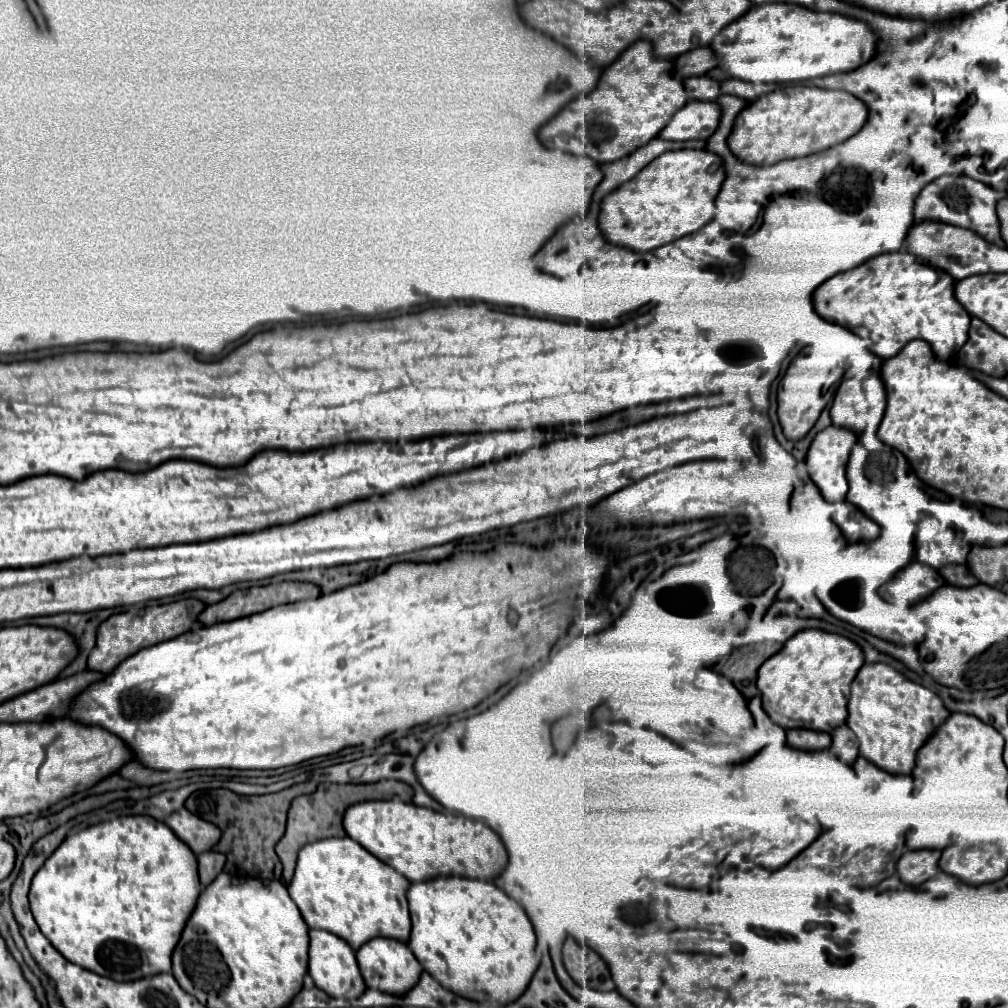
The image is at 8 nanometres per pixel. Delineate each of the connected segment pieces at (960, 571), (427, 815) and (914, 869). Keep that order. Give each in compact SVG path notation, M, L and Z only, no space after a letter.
M946 564L942 568L938 568L938 572L942 574L942 578L952 584L952 586L960 586L960 588L968 588L972 584L978 584L978 580L972 576L972 572L964 566L964 564Z
M368 800L352 804L344 812L346 834L360 842L370 854L392 866L410 882L430 880L434 876L464 876L476 880L494 880L508 862L500 836L484 822L434 812L400 800Z
M906 850L896 864L898 876L908 886L920 886L938 872L940 850Z

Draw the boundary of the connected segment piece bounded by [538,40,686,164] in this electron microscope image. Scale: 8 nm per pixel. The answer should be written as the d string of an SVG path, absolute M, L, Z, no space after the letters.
M640 40L604 68L596 88L588 96L578 96L572 104L564 106L558 116L546 122L538 130L538 140L546 148L588 156L604 164L644 146L684 104L682 80L672 76L672 62L654 58L650 44Z

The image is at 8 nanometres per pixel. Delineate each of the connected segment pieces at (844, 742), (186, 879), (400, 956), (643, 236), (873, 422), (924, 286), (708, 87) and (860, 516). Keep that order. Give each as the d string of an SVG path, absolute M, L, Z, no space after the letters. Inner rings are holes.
M842 724L832 730L832 746L830 750L844 760L846 764L852 764L858 758L858 748L856 748L856 736L852 736L852 730Z
M118 816L68 836L32 878L30 910L40 932L70 962L124 982L170 970L170 956L200 894L194 852L152 816Z
M372 938L356 952L356 960L358 960L360 972L366 980L366 986L388 992L388 994L408 992L422 974L422 966L416 960L416 956L412 954L412 950L408 948L408 944L402 940L394 940L394 938Z
M664 152L602 200L598 228L610 244L634 252L650 252L708 224L714 218L714 198L720 192L722 180L724 164L712 152Z
M866 352L866 356L870 356L870 360L866 358L866 362L872 362L872 376L866 376L866 378L846 378L846 380L842 380L840 382L840 388L836 392L834 404L830 408L832 424L856 432L856 440L858 440L858 434L864 432L864 428L872 428L876 432L878 426L880 426L882 414L886 410L886 388L882 384L880 370L876 372L876 368L874 368L876 356L872 352L870 354ZM878 384L882 384L882 388L878 388Z
M908 250L880 254L854 270L826 280L814 292L814 310L828 322L840 324L868 342L880 358L892 358L910 340L926 340L936 358L952 358L968 340L970 314L954 296L948 272L932 268Z
M694 76L684 80L684 90L690 96L690 100L712 102L720 94L720 84L708 76Z
M842 502L838 504L842 506L836 514L834 514L834 522L838 524L838 528L842 530L842 534L846 536L848 542L864 542L864 540L876 540L880 536L880 526L870 520L868 516L864 516L864 512L860 512L860 508Z

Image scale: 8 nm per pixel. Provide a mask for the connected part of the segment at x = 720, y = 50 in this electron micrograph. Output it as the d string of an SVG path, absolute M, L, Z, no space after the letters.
M760 4L734 20L720 32L710 48L718 56L718 66L732 78L744 82L802 82L828 74L850 72L874 56L876 36L864 22L814 12L796 4Z

